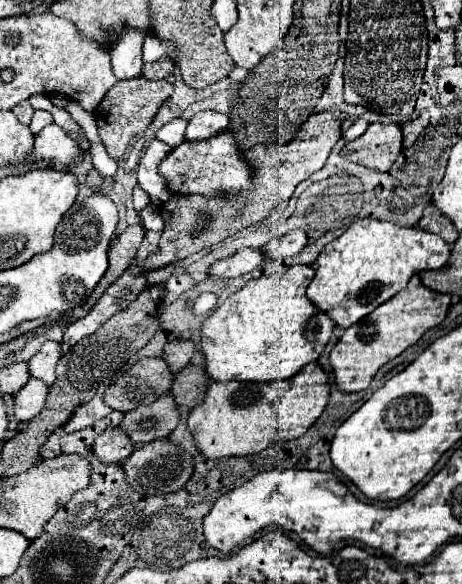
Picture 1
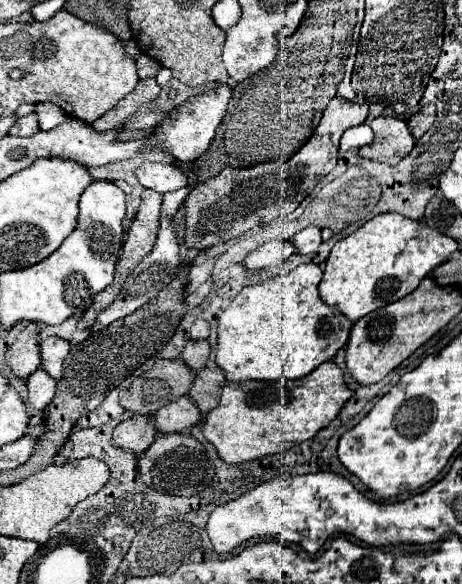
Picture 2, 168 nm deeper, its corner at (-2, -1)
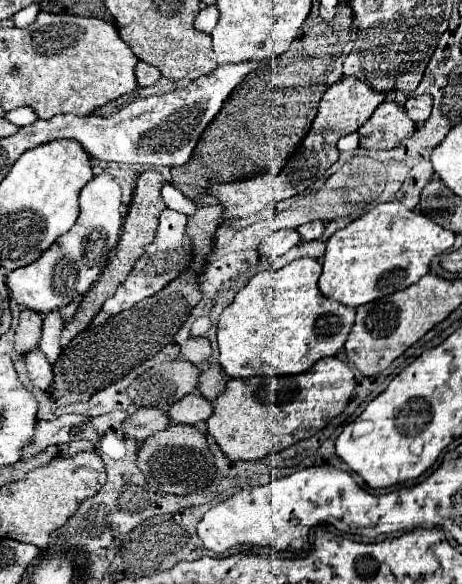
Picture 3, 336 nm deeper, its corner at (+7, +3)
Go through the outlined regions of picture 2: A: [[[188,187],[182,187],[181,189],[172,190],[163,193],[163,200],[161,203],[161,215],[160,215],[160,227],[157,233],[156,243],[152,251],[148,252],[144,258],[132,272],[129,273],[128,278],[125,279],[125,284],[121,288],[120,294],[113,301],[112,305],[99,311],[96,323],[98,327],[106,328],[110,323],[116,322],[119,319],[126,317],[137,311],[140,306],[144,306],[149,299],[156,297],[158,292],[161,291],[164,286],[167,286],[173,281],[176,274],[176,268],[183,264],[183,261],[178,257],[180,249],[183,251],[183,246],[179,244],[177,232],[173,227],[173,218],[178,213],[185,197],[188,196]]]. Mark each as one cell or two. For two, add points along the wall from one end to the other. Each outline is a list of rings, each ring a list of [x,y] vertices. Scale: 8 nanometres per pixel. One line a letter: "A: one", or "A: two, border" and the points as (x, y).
A: one

